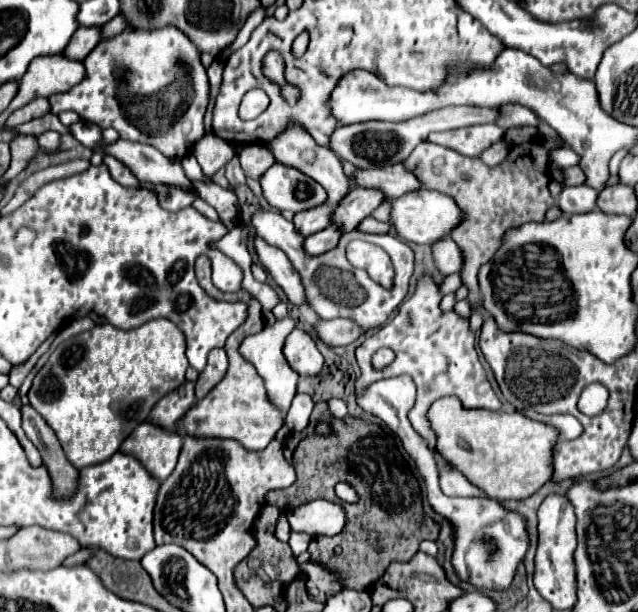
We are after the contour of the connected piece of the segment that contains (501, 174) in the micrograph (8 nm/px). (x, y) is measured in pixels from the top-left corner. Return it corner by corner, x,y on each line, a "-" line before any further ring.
429,140
417,144
417,148
407,156
407,160
403,162
405,168
409,168
409,172
413,172
417,176
417,180
421,180
421,184
425,184
427,190
437,190
437,192
447,192
453,200
457,200
457,206
461,208
461,212
465,212
465,220
461,220
461,224
457,228
453,228
453,232
449,234
451,240
455,240
455,244
461,248
461,252
465,252
465,268
461,268
459,276
463,286
469,290
469,304
473,310
477,310
481,306
481,292
477,286
477,270
481,264
489,262
495,254
495,250
501,244
501,236
507,228
511,226
521,226
525,222
541,222
545,220
545,212
555,206
555,198
551,196
551,192
547,190
549,184
549,172
547,172
547,154
551,148
557,148
559,144
553,142
545,142
545,140
535,140
535,142
525,142
525,144
517,144
509,150
509,156
495,168
489,168
481,162
481,158
469,158
469,156
461,156
459,152
453,152
451,148
441,148
439,144
433,144

